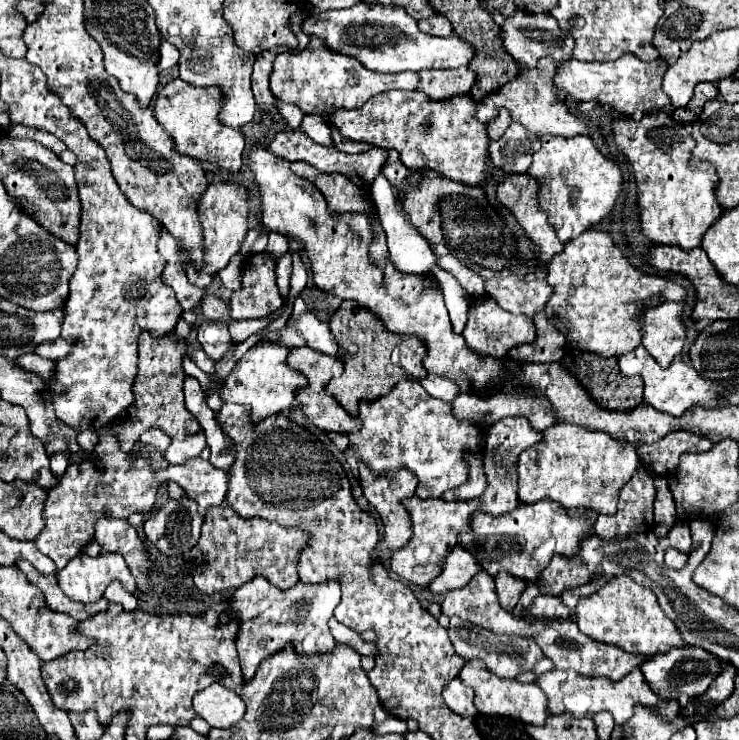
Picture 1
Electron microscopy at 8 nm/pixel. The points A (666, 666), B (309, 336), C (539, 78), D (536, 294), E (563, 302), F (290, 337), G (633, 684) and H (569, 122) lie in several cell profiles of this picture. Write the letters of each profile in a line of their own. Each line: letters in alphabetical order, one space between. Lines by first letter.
A
B F
C H
D
E
G

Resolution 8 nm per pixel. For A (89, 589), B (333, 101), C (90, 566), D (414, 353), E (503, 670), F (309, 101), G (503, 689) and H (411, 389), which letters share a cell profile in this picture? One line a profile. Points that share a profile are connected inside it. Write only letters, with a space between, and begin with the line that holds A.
A C
B F
D
E
G
H

